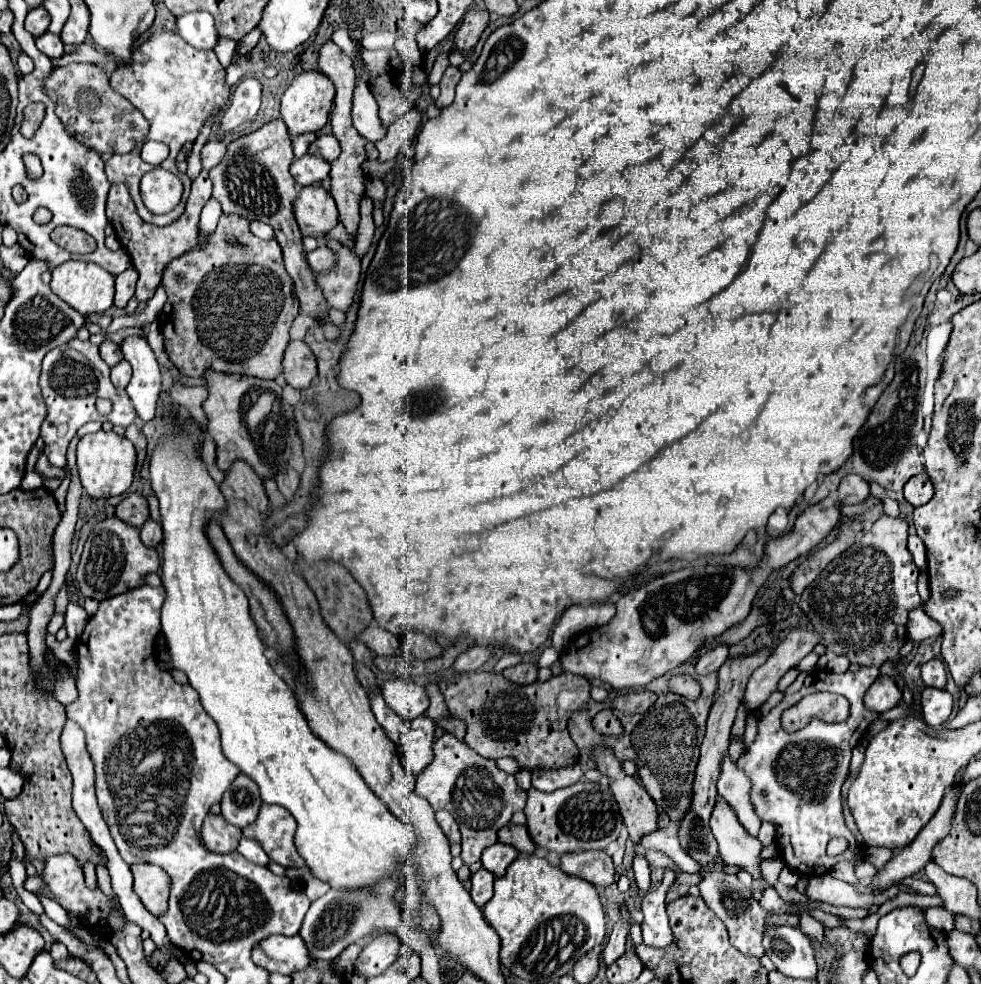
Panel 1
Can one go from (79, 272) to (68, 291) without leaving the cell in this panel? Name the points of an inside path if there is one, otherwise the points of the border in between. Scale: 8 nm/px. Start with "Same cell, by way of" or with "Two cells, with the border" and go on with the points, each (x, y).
Same cell, by way of (78, 279)

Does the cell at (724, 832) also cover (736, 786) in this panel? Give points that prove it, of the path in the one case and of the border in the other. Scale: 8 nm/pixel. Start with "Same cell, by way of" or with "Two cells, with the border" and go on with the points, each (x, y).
Two cells, with the border (718, 796), (721, 796), (730, 805), (730, 808), (737, 815), (742, 828), (745, 828), (745, 831), (751, 837), (757, 838)

